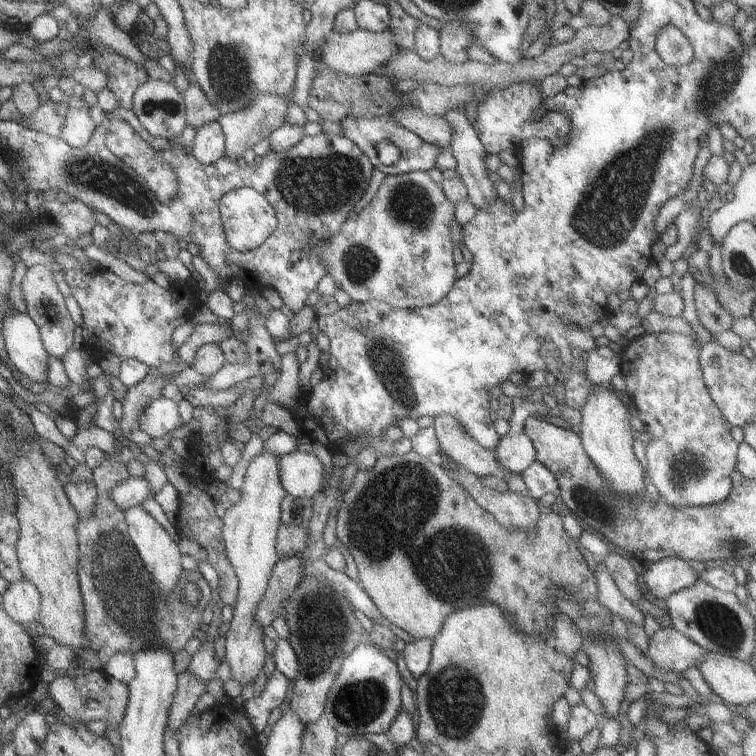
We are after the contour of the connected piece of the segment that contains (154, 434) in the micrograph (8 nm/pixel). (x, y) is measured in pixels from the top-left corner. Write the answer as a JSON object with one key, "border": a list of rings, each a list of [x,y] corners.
{"border":[[[162,395],[147,404],[138,421],[139,429],[151,439],[166,437],[182,424],[184,421],[179,417],[178,404]]]}

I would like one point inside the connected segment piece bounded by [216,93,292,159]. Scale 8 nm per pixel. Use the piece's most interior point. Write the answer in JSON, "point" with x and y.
{"point":[264,113]}

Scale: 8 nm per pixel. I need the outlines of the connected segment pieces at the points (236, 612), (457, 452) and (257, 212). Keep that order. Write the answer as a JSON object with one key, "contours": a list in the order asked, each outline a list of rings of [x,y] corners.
{"contours":[[[[263,447],[261,453],[251,459],[243,476],[239,501],[229,506],[220,519],[220,536],[226,558],[238,579],[236,600],[232,605],[231,624],[223,638],[225,645],[223,660],[229,668],[231,675],[229,679],[235,680],[241,688],[256,679],[258,672],[264,666],[266,656],[261,637],[262,628],[252,620],[252,615],[255,606],[266,591],[270,571],[279,559],[274,547],[276,531],[281,524],[279,504],[286,493],[280,486],[276,458],[267,453]]],[[[448,415],[434,418],[432,425],[439,449],[462,470],[477,478],[496,477],[506,480],[506,472],[494,458],[493,449],[485,449],[469,439],[458,423]]],[[[240,187],[228,191],[218,199],[218,208],[225,242],[231,251],[248,252],[258,248],[275,229],[276,217],[273,210],[264,196],[254,189]]]]}

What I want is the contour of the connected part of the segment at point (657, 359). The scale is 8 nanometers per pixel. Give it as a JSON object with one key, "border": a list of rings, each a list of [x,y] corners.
{"border":[[[647,331],[645,334],[629,340],[627,345],[620,349],[617,356],[621,363],[619,364],[619,373],[621,373],[622,382],[625,385],[625,391],[628,398],[632,403],[632,411],[635,416],[643,423],[643,430],[650,436],[649,442],[643,444],[643,456],[645,457],[645,476],[649,478],[651,484],[657,489],[657,494],[660,500],[667,504],[669,507],[675,509],[685,509],[686,507],[701,507],[704,505],[711,505],[714,503],[722,502],[729,494],[732,488],[730,476],[734,470],[734,463],[736,460],[736,444],[731,436],[731,426],[727,423],[727,420],[721,415],[721,412],[717,409],[717,406],[711,401],[705,384],[702,382],[702,375],[698,364],[698,353],[700,350],[699,343],[689,336],[689,334],[676,334],[675,332],[657,332],[652,333]]]}

